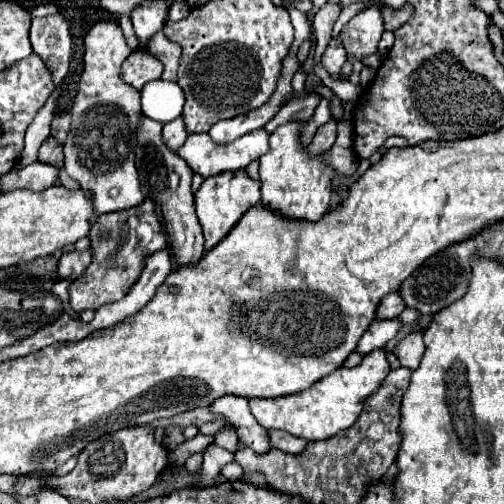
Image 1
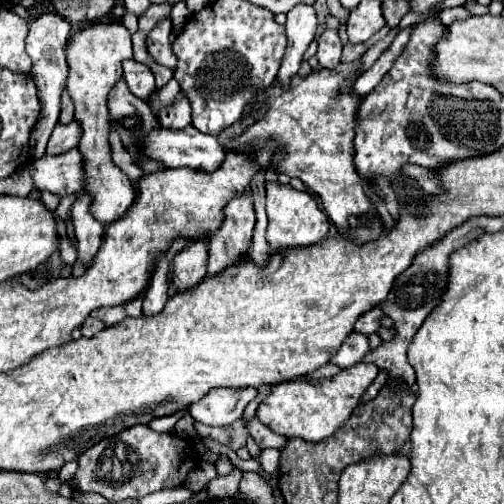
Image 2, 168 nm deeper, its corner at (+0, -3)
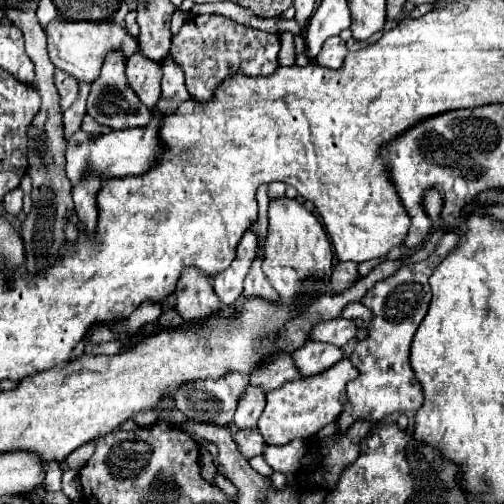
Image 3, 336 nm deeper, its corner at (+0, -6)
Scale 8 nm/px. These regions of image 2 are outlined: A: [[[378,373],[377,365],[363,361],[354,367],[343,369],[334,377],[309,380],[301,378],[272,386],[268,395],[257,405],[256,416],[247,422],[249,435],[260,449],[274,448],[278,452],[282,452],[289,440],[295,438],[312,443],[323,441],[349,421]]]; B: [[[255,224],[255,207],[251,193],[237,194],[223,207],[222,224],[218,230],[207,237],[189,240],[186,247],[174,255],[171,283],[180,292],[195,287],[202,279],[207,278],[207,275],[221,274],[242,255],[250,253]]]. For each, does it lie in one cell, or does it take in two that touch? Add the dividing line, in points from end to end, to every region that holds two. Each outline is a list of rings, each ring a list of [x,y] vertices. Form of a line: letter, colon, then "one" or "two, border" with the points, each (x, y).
A: two, border (256, 416), (260, 422), (271, 430), (283, 435), (288, 440)
B: two, border (206, 237), (206, 256), (207, 274)

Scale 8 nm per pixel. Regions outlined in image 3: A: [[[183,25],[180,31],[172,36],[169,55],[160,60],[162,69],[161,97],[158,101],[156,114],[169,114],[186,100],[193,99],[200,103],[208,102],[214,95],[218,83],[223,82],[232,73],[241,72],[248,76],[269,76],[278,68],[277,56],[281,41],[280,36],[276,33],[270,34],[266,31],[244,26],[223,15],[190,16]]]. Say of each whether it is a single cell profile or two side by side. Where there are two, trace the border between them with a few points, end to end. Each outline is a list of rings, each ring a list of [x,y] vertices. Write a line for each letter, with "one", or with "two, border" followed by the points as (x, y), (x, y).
A: two, border (168, 55), (183, 71), (185, 88), (191, 98)

